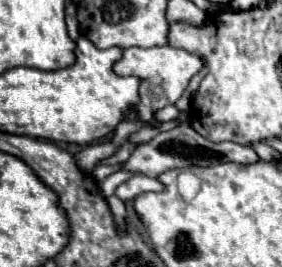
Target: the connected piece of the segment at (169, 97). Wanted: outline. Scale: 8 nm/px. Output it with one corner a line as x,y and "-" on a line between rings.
157,46
157,48
127,48
123,50
123,58
113,66
113,70
117,74
127,74
127,76
137,76
141,78
141,102
137,106
137,110
129,112
129,118
139,118
145,120
149,124
157,124
155,118
151,116
155,110
167,106
167,104
175,104
179,100
179,96
183,94
183,90
187,88
189,80
203,68
203,62
199,56
181,50
181,48
173,48
173,46

